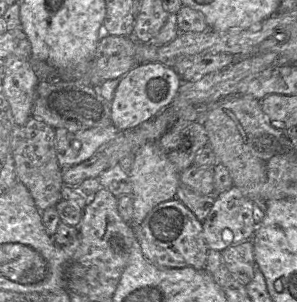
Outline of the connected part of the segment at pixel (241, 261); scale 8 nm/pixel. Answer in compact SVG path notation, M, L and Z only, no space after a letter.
M252 241L231 245L221 253L226 267L239 282L246 286L253 280L256 262Z

